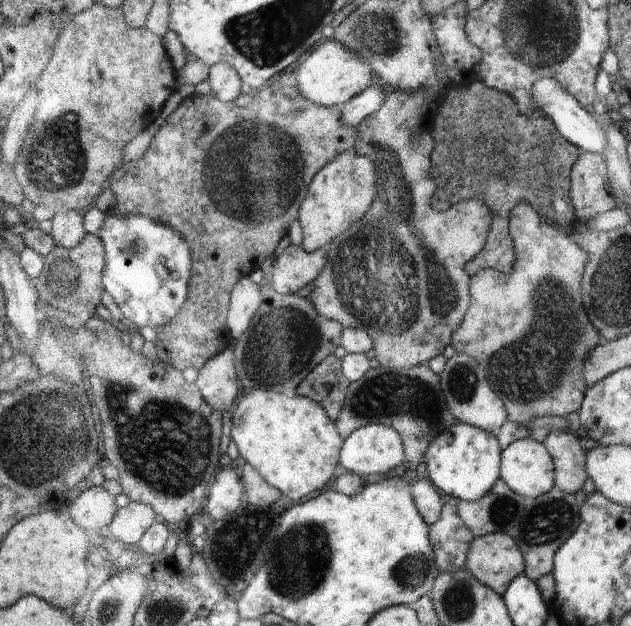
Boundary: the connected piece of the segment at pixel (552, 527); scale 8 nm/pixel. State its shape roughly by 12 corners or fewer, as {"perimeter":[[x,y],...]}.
{"perimeter":[[554,486],[526,500],[510,535],[526,576],[553,571],[559,546],[578,528],[574,493]]}

